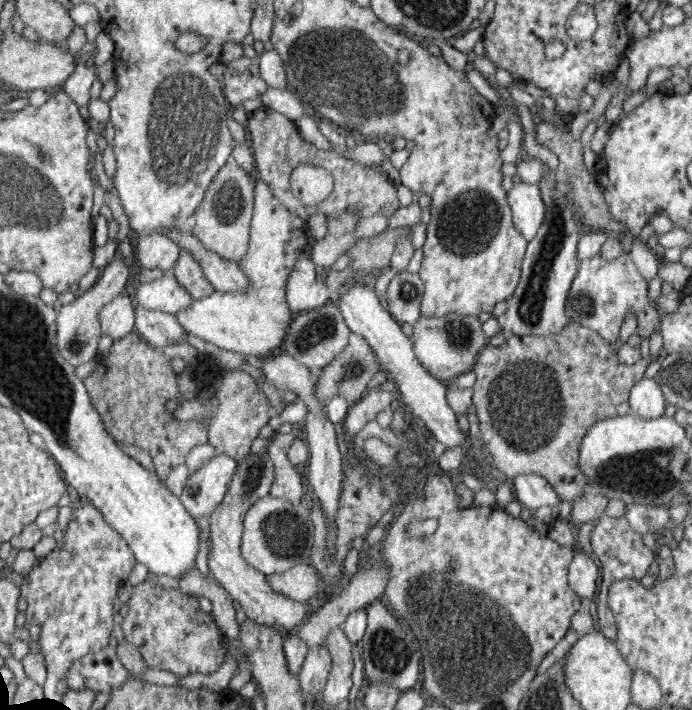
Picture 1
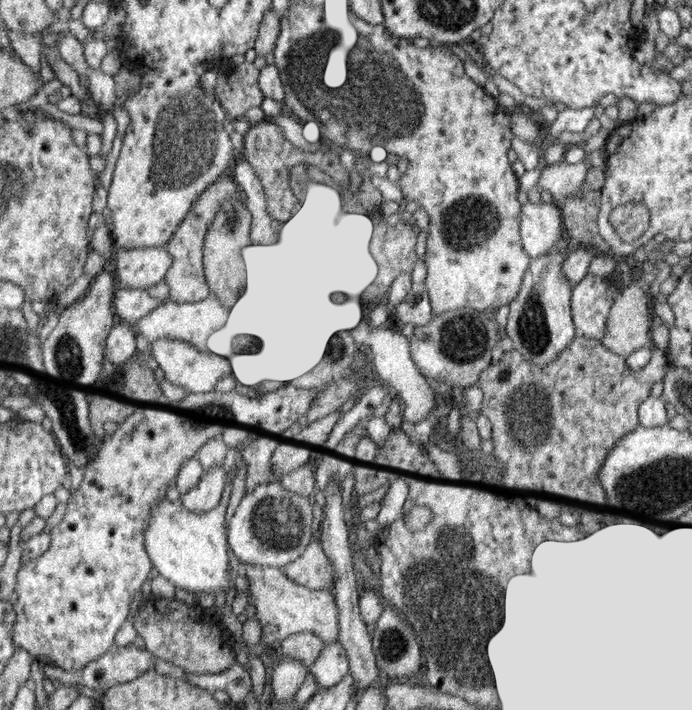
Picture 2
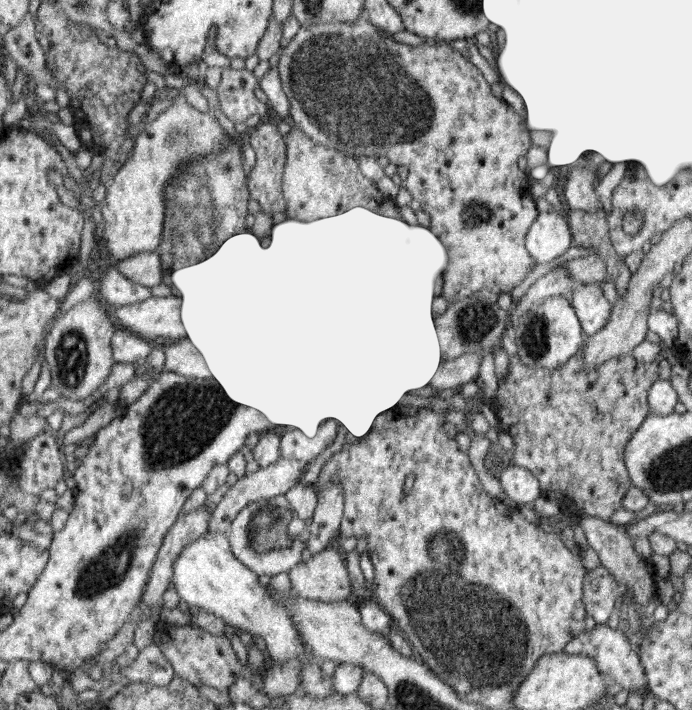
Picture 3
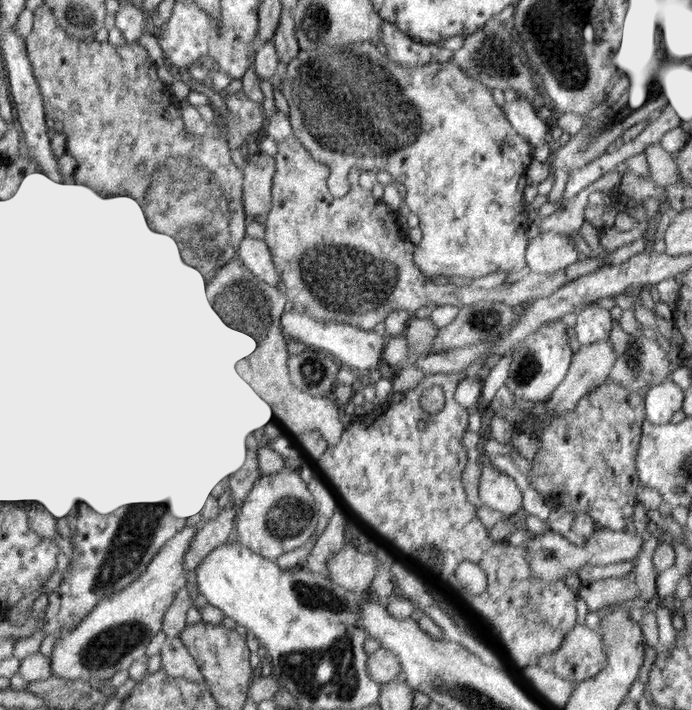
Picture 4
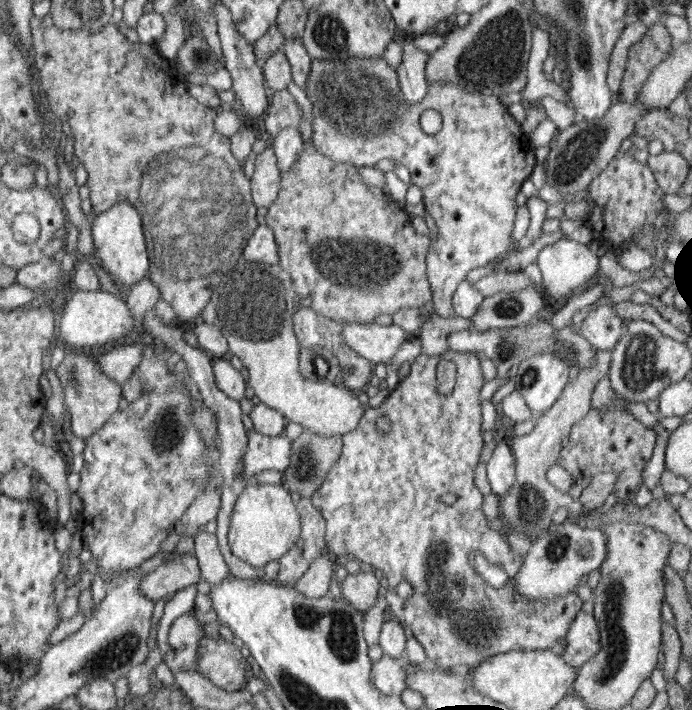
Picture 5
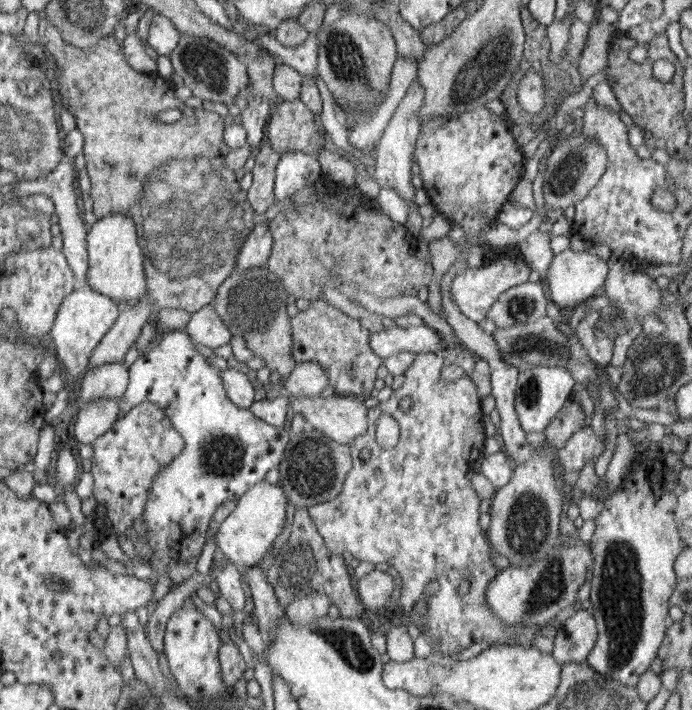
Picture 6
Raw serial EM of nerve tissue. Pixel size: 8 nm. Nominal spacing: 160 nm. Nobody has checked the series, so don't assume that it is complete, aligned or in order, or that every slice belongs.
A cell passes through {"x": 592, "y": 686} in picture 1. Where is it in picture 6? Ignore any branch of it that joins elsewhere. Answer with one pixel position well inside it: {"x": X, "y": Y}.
{"x": 511, "y": 682}

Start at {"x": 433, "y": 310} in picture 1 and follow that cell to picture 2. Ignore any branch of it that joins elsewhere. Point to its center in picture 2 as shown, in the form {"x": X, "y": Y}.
{"x": 356, "y": 86}

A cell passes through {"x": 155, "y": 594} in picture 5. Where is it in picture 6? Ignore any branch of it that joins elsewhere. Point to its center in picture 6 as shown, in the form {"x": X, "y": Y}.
{"x": 0, "y": 559}

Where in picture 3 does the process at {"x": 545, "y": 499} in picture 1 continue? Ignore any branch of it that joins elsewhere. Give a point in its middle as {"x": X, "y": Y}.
{"x": 519, "y": 484}

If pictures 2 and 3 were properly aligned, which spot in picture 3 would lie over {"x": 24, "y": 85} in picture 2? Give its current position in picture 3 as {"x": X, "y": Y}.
{"x": 24, "y": 83}

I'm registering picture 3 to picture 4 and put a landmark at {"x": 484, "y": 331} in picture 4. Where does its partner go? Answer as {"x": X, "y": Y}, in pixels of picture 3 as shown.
{"x": 490, "y": 324}

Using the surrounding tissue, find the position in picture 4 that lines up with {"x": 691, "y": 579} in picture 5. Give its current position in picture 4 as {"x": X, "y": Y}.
{"x": 684, "y": 587}

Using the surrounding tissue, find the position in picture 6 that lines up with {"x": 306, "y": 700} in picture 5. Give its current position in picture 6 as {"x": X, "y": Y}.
{"x": 306, "y": 700}

